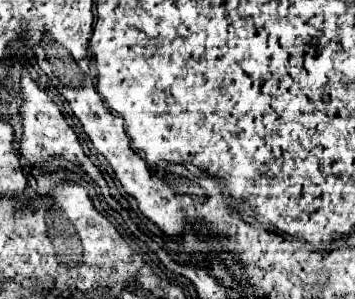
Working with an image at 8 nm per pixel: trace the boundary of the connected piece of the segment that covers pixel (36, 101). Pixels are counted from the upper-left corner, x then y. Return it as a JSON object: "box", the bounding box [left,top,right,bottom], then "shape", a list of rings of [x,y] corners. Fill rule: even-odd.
{"box":[20,70,108,196],"shape":[[[22,70],[22,80],[20,80],[20,96],[22,96],[22,106],[20,106],[20,112],[22,112],[22,126],[24,126],[24,138],[22,138],[22,144],[20,144],[20,152],[22,156],[32,162],[32,164],[40,164],[42,160],[46,158],[52,158],[52,156],[62,156],[66,158],[68,162],[72,164],[78,164],[78,166],[84,166],[82,170],[100,186],[102,190],[102,196],[106,196],[108,192],[108,184],[104,180],[104,176],[100,174],[100,170],[86,158],[86,154],[82,152],[82,146],[74,134],[74,130],[68,126],[68,122],[64,120],[62,112],[58,110],[58,106],[42,94],[42,90],[38,88],[38,84],[30,78],[30,74],[26,70]]]}

